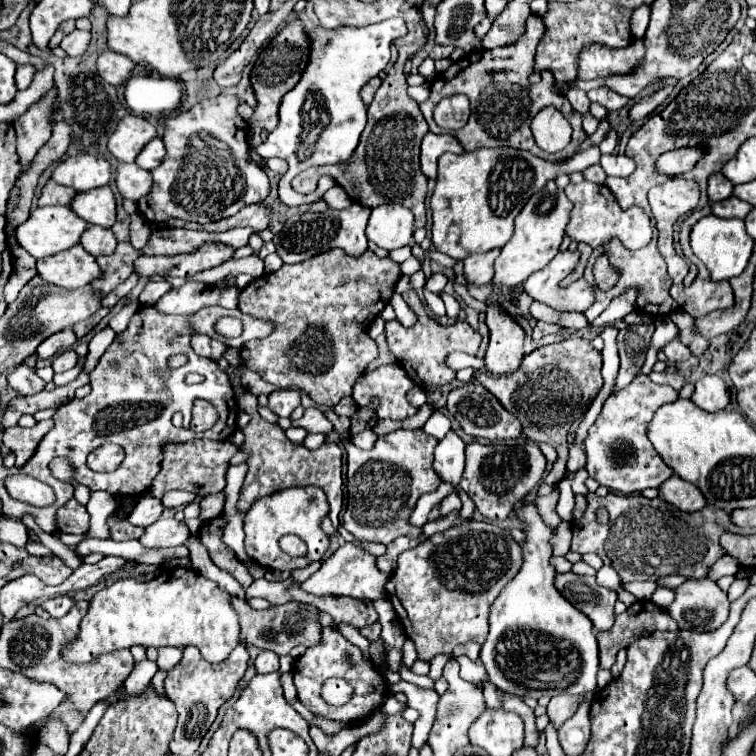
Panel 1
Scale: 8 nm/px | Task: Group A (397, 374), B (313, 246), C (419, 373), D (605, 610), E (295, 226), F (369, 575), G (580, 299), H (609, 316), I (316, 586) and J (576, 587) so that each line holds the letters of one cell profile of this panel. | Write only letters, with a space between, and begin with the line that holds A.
A
B E
C
D J
F I
G
H

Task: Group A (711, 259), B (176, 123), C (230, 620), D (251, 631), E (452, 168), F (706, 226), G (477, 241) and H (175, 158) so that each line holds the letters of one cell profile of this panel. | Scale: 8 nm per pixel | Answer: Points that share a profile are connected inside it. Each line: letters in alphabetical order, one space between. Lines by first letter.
A F
B H
C
D
E G

